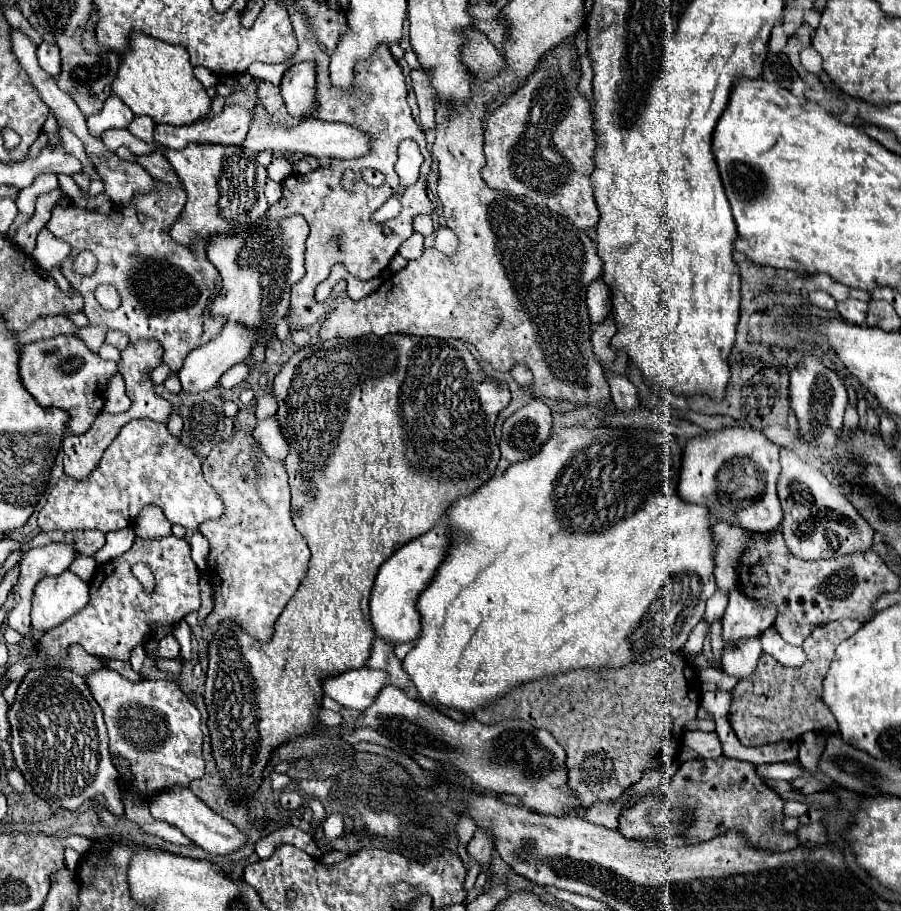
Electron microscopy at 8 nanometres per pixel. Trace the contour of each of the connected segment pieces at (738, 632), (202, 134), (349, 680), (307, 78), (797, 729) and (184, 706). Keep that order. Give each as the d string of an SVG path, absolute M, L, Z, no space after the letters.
M739 590L729 594L729 606L721 620L721 638L725 644L741 644L745 640L761 636L775 618L775 606L761 610L755 602L747 602Z
M225 106L219 116L193 122L191 126L157 126L155 140L173 150L183 150L189 144L219 144L239 146L247 136L251 110L243 106Z
M359 668L337 676L323 678L323 694L349 710L363 712L375 700L377 692L387 686L387 674L379 670Z
M293 64L283 74L279 90L291 116L303 118L307 112L315 110L315 64Z
M855 620L829 622L815 628L803 642L803 650L809 652L807 662L801 668L785 668L769 654L759 658L755 678L751 682L739 682L731 692L729 722L743 746L763 746L781 740L799 740L805 732L837 732L833 714L823 708L821 682L829 670L837 644L853 636L861 628Z
M103 668L91 674L87 684L105 714L109 750L129 760L133 784L143 798L149 798L167 786L187 786L191 780L205 774L205 762L201 756L203 734L199 728L199 710L189 702L189 698L175 682L129 682L117 672Z

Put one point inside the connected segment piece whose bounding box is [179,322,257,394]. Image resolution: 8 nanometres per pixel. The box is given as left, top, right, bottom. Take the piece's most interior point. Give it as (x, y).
(204, 366)

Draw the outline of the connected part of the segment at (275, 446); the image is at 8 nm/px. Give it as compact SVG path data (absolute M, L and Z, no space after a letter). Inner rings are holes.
M275 416L257 422L257 428L253 430L253 440L261 446L263 454L267 454L267 458L275 462L287 456L289 448L287 448L285 438L279 436L279 424L275 422Z

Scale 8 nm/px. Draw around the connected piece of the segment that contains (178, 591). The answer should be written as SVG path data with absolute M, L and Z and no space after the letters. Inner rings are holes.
M173 534L159 538L159 542L143 542L135 538L129 552L101 564L89 582L89 604L79 614L71 616L63 626L49 630L37 642L37 654L45 660L49 668L59 666L65 660L67 646L81 644L87 654L101 660L121 660L129 662L135 646L145 644L157 628L173 628L187 614L197 612L201 606L199 598L201 574L191 560L189 544ZM137 562L147 562L155 576L155 590L143 590L141 582L131 574L131 566Z

